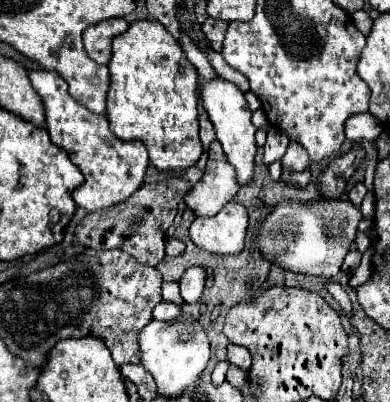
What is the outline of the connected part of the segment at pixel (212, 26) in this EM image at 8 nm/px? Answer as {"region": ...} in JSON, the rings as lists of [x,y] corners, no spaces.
{"region":[[[206,18],[206,22],[202,24],[202,32],[204,32],[206,40],[210,42],[212,50],[216,50],[216,52],[222,52],[222,42],[224,42],[226,26],[228,26],[228,22],[212,20],[212,18]]]}

